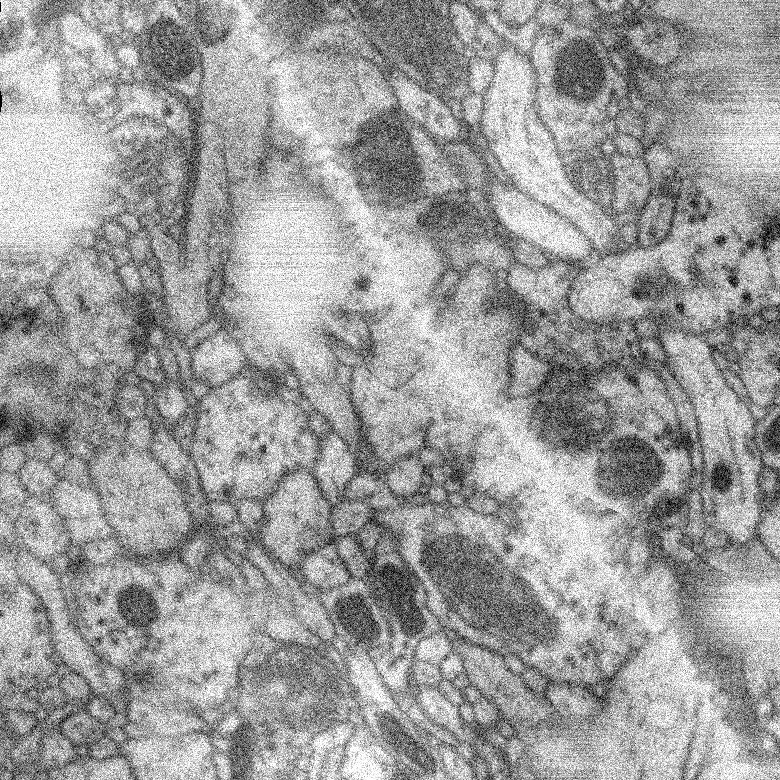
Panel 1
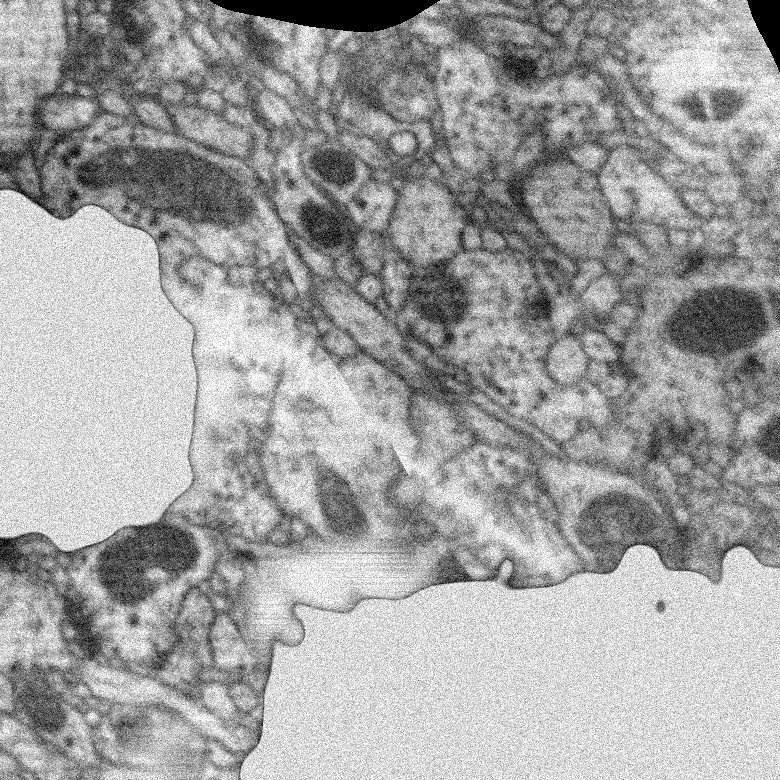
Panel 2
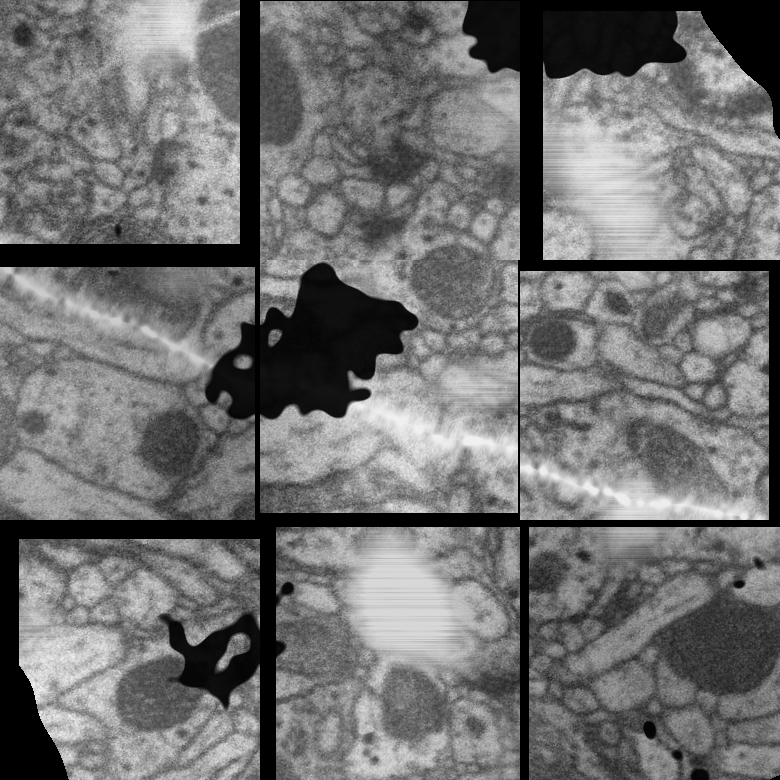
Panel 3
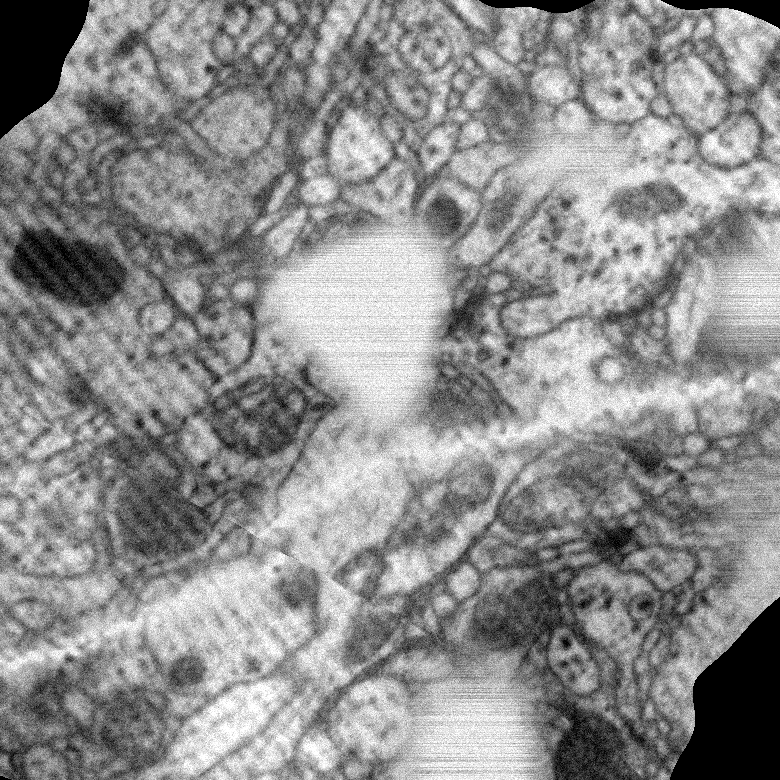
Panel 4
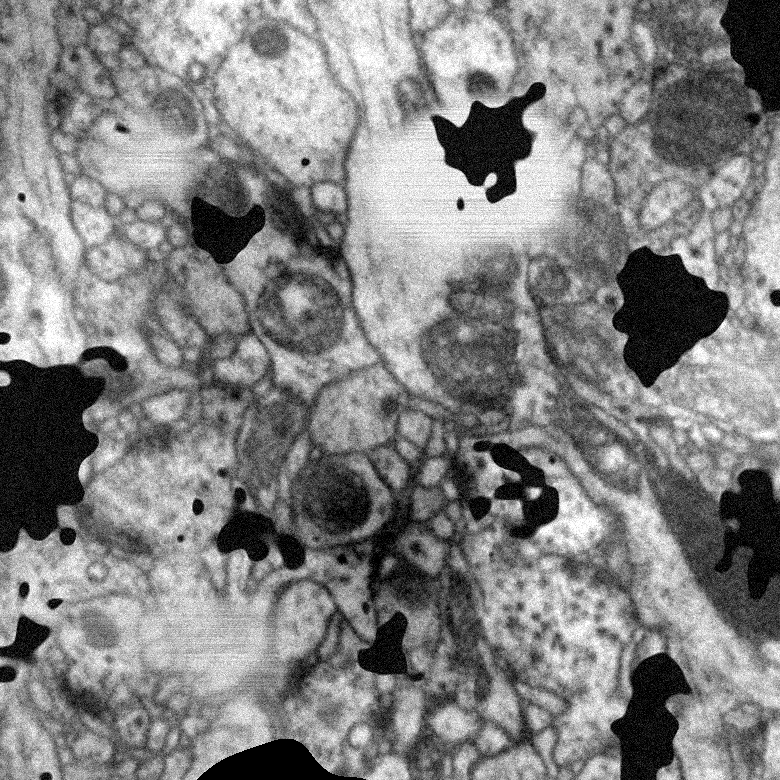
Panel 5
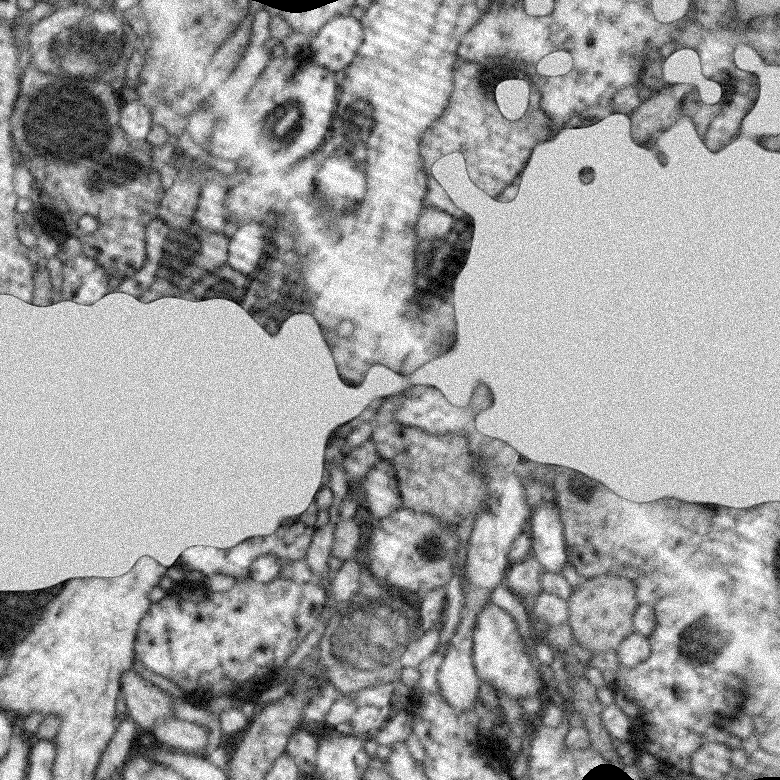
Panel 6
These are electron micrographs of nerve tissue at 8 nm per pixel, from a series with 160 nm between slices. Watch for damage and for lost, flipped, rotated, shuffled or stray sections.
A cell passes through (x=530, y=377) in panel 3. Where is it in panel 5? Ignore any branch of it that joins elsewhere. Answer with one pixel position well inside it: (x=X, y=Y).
(x=469, y=646)

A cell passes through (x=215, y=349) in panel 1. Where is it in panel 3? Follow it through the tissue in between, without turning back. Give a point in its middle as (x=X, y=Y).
(x=325, y=213)

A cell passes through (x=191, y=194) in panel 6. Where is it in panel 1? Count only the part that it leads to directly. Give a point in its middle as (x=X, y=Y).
(x=632, y=185)

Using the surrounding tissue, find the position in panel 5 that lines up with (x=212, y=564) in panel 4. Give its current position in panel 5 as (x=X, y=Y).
(x=276, y=165)

